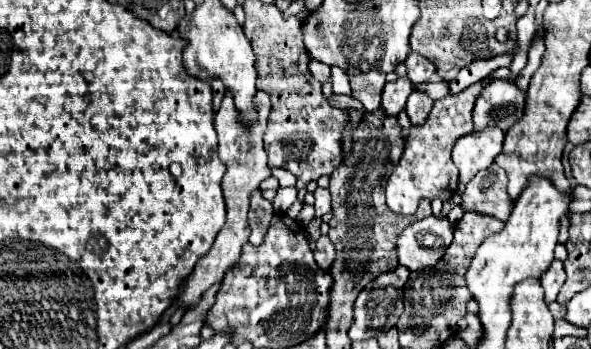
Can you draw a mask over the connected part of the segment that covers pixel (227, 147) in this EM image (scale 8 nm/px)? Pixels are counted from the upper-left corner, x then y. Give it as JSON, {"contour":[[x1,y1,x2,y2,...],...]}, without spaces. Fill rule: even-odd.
{"contour":[[225,90,221,108,215,114,215,130,219,136,219,158,225,162,227,172,223,176,223,196,225,196,225,206,227,206,227,222,217,234,213,246,209,252,197,262,193,274,185,280,185,286,179,294,179,300,183,304,197,304,201,300,201,294,213,286,215,282,221,282,225,272,239,260,241,246,249,240,249,224,247,224,247,212,249,212,249,194,259,188,261,180,271,176,271,168,267,166,267,152,263,150,263,134,267,130,267,116,271,110,269,94,267,92,257,92,255,94,255,110,259,114,257,122,251,128,243,128,239,122,238,111,235,108,233,97,230,91]]}

